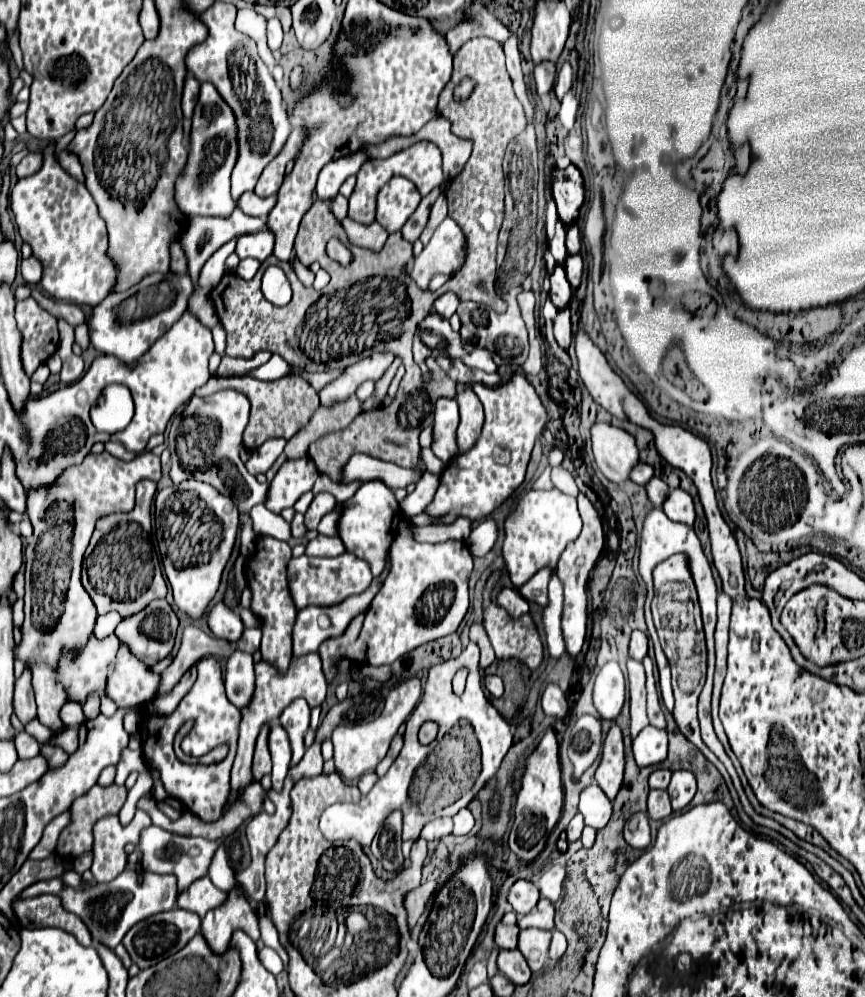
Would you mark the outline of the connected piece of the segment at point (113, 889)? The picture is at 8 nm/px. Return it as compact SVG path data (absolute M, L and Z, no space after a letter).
M126 869L122 875L118 875L114 881L110 881L106 885L94 883L92 887L78 889L78 891L74 891L72 887L66 887L60 879L38 881L38 883L26 887L20 893L20 897L28 899L28 897L38 897L42 893L58 895L64 903L64 909L76 913L86 923L94 941L102 941L104 945L110 945L110 949L114 949L134 923L146 919L154 913L170 911L176 905L178 887L176 887L176 881L172 879L172 875L158 875L158 873L148 873L148 871L144 871L140 875L138 869Z

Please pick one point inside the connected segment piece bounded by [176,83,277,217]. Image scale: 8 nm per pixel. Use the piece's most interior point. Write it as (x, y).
(204, 189)

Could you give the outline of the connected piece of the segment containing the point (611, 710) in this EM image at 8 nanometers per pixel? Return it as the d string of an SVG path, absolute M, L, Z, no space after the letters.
M606 663L594 683L594 707L602 719L614 721L626 701L626 677L618 663Z

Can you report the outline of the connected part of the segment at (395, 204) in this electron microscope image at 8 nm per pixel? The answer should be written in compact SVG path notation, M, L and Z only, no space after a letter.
M392 179L378 193L378 217L376 221L388 231L400 231L408 217L416 211L420 193L410 179Z

